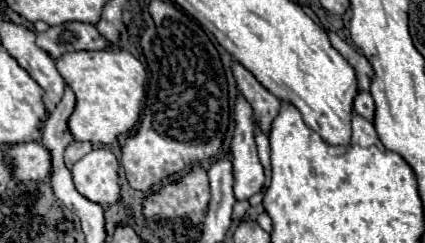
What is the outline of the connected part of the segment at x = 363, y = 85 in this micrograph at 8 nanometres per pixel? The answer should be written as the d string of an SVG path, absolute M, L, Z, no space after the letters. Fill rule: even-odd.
M325 30L327 32L327 36L329 36L329 40L331 40L331 46L353 66L353 70L355 70L355 74L357 74L357 86L359 86L359 90L369 90L369 84L371 84L371 80L373 80L373 68L371 68L371 64L367 62L367 58L363 56L363 54L359 54L359 52L355 52L345 40L341 40L335 32L331 32L331 30Z

